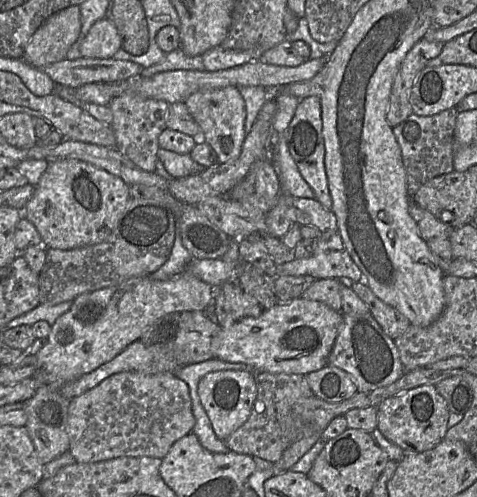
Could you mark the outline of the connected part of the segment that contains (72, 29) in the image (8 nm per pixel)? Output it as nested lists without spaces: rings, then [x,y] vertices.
[[[70,6],[52,14],[35,31],[22,59],[35,68],[44,68],[67,58],[81,30],[79,6]]]

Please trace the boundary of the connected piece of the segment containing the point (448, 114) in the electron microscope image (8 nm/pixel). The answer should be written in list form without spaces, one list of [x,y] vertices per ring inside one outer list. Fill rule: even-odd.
[[[455,107],[433,116],[411,114],[392,127],[400,146],[402,163],[406,172],[407,193],[411,197],[428,180],[454,171],[454,130],[458,111]]]

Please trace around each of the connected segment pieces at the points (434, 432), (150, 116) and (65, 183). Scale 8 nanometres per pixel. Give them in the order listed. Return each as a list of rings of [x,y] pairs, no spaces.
[[[422,385],[383,400],[376,406],[377,429],[405,454],[421,453],[434,448],[448,430],[449,410],[434,385]]]
[[[133,92],[120,93],[109,103],[113,114],[111,128],[116,138],[116,149],[142,170],[155,172],[157,151],[160,148],[158,138],[167,128],[166,116],[168,104],[162,100],[147,98]]]
[[[50,161],[22,210],[40,235],[45,248],[71,250],[105,241],[116,228],[130,201],[129,185],[87,162]]]

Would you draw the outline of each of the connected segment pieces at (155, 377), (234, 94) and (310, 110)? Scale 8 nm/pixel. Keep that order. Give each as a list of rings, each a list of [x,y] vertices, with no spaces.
[[[120,372],[70,400],[68,451],[79,464],[118,457],[162,460],[177,440],[192,433],[194,425],[188,385],[173,373]]]
[[[236,86],[201,90],[184,101],[189,113],[201,129],[201,138],[216,152],[219,163],[236,159],[242,150],[245,135],[246,108],[240,90]]]
[[[309,96],[298,102],[295,113],[285,131],[287,145],[298,170],[315,194],[315,199],[332,211],[332,200],[324,167],[324,141],[322,134],[321,104],[317,96]]]

